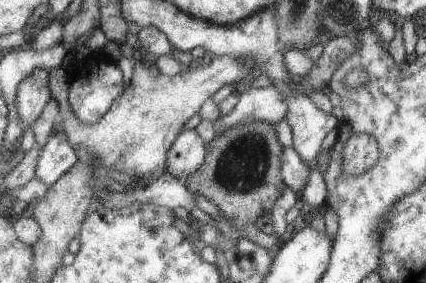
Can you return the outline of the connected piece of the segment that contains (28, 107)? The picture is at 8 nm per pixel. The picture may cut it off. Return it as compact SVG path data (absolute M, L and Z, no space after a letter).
M38 68L18 86L16 109L26 128L34 126L34 122L40 118L40 114L44 112L46 104L52 98L48 82L50 82L50 70Z

